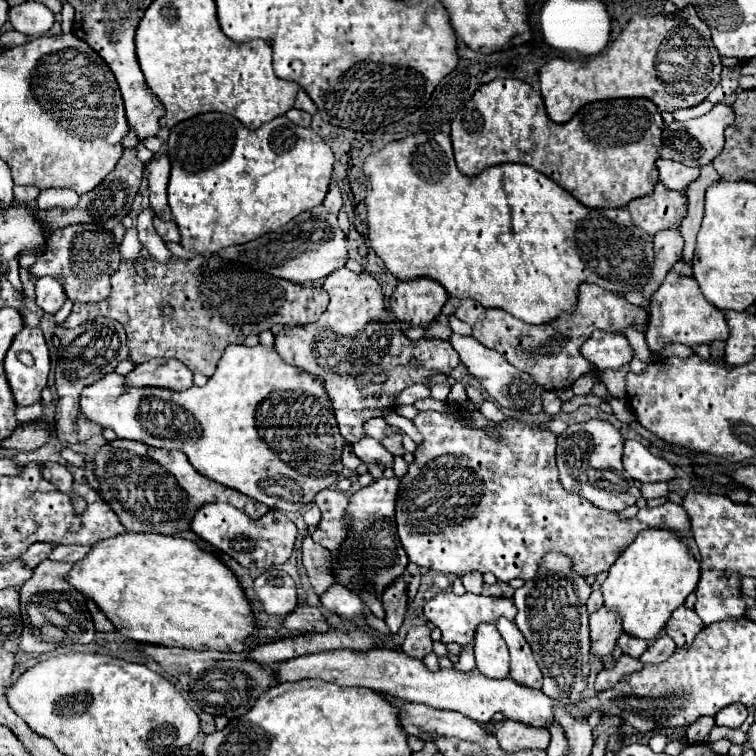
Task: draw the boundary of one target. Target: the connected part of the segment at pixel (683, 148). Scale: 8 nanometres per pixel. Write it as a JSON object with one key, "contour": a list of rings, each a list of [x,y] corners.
{"contour":[[[715,104],[705,116],[687,122],[673,122],[663,130],[661,158],[671,158],[683,162],[685,166],[705,166],[713,162],[725,144],[725,128],[733,124],[733,110],[727,104]]]}

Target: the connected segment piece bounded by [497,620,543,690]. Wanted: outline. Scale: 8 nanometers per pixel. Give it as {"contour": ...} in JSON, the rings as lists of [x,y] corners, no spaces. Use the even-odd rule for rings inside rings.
{"contour":[[[499,620],[497,628],[499,628],[503,640],[507,642],[509,652],[511,652],[511,674],[509,676],[521,686],[541,690],[543,674],[533,658],[533,652],[529,648],[527,640],[521,636],[519,628],[509,620]]]}

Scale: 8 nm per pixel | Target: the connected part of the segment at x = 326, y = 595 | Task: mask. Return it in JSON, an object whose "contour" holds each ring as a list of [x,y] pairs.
{"contour":[[[333,584],[319,598],[321,598],[321,604],[325,608],[329,608],[331,612],[345,616],[345,618],[355,618],[355,616],[363,614],[363,608],[365,608],[361,598],[341,584]]]}

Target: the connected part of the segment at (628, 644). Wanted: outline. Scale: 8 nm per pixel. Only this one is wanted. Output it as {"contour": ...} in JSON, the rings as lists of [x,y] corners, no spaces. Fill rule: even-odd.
{"contour":[[[621,634],[619,640],[617,640],[617,646],[623,650],[623,654],[629,654],[633,658],[639,658],[649,648],[649,642],[647,640],[641,640],[641,638],[635,638],[635,636]]]}

